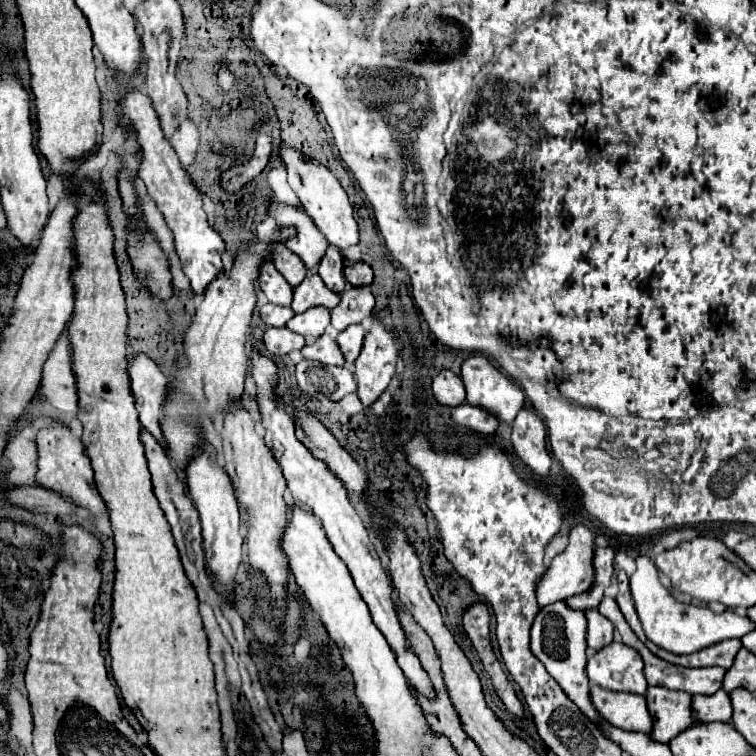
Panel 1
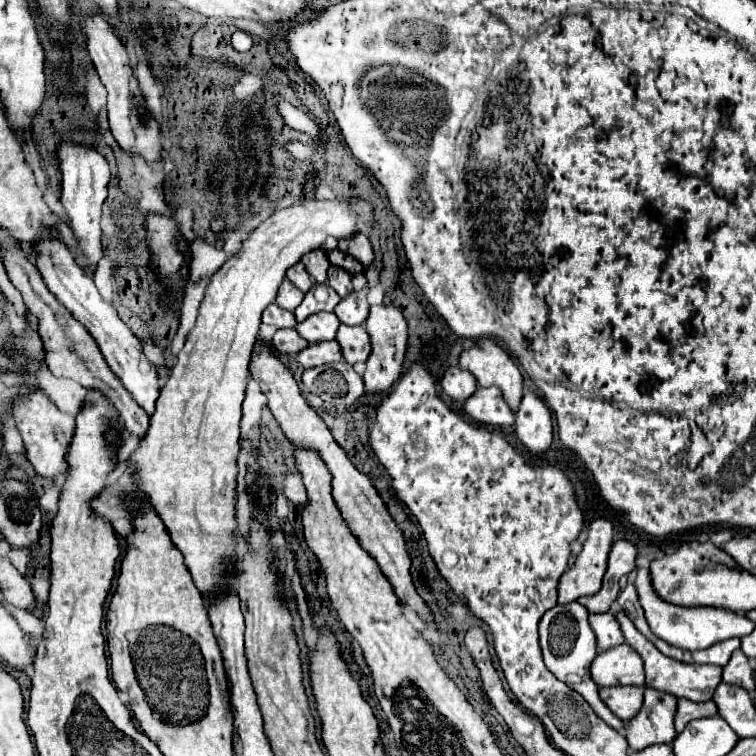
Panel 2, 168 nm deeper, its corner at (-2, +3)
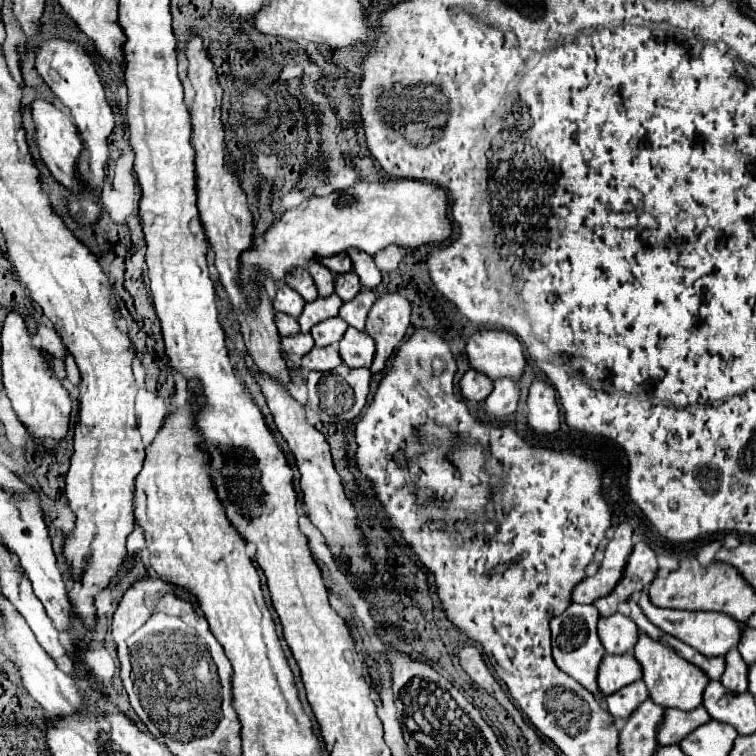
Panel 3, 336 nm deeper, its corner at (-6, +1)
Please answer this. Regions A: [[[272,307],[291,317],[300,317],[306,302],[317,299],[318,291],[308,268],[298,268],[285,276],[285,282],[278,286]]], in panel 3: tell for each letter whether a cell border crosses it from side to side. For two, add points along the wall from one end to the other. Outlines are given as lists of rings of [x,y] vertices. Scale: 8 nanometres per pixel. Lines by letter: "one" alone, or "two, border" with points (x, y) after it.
A: two, border (283, 283), (292, 288), (305, 302)

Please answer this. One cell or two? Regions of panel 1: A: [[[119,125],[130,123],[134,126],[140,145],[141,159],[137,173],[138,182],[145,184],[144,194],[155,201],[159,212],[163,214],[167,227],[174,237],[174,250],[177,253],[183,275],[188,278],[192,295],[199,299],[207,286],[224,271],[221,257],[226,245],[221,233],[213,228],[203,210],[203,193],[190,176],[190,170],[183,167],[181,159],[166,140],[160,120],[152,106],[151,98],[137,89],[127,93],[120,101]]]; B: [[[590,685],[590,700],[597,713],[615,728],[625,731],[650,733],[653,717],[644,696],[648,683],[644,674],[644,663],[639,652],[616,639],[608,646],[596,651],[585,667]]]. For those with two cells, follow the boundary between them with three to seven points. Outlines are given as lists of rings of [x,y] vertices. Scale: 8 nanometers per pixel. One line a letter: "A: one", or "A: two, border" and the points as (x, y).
A: one
B: two, border (591, 684), (611, 690), (628, 691), (643, 695)

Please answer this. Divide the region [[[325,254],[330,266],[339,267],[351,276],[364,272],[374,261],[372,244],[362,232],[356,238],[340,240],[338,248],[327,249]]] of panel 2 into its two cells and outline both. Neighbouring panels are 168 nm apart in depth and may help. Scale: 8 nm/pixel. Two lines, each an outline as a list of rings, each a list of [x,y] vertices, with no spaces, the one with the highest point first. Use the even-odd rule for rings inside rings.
[[[362,232],[356,235],[356,238],[340,240],[340,242],[338,242],[338,249],[357,259],[357,262],[361,263],[364,270],[366,270],[369,265],[371,266],[374,261],[372,244]]]
[[[338,248],[327,249],[325,254],[330,266],[339,267],[342,270],[347,271],[347,273],[350,273],[351,276],[364,272],[364,267],[361,265],[361,263],[357,262],[357,259],[344,253],[344,251],[341,251]]]

